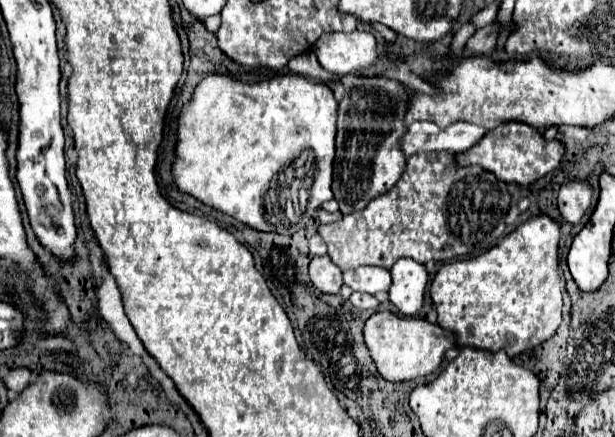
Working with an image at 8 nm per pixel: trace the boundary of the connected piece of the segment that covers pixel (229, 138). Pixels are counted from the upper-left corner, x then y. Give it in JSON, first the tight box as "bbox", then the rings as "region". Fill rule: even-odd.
{"bbox":[172,73,338,231],"region":[[[212,73],[206,79],[202,79],[192,95],[192,99],[184,105],[182,113],[180,113],[180,125],[178,125],[178,145],[176,145],[176,161],[172,165],[172,173],[174,173],[174,181],[176,187],[196,199],[200,199],[202,203],[250,225],[252,229],[258,231],[268,231],[268,221],[266,221],[266,209],[264,209],[264,195],[270,189],[270,181],[274,177],[278,177],[280,171],[284,171],[284,167],[292,165],[298,157],[314,157],[316,163],[316,177],[314,177],[314,185],[310,189],[310,199],[308,199],[308,213],[320,209],[320,205],[324,201],[330,201],[332,195],[332,161],[334,161],[334,139],[336,139],[336,117],[338,117],[338,101],[334,99],[332,89],[326,83],[308,79],[304,75],[280,75],[280,77],[264,77],[264,79],[252,79],[252,81],[240,81],[232,75],[222,75],[222,73]]]}

